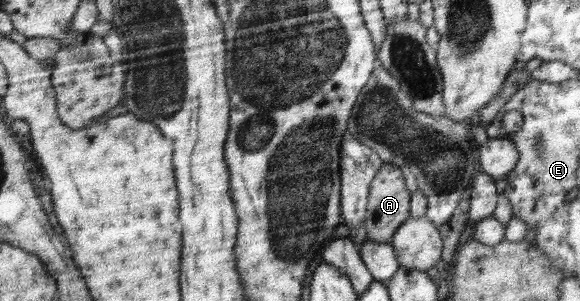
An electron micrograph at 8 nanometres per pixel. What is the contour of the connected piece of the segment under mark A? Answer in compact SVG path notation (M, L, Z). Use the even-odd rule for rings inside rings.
M384 162L371 181L364 221L368 232L367 240L388 244L394 241L396 230L411 218L411 194L405 186L402 168Z

